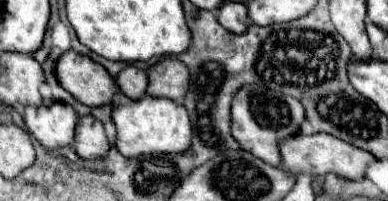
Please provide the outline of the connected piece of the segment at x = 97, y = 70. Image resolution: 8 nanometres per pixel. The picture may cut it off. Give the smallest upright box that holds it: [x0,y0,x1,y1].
[57,49,121,107]

